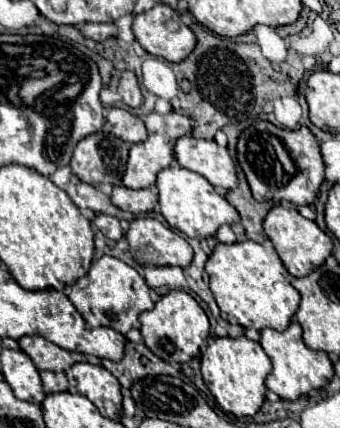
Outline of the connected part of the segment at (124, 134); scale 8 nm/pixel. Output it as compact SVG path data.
M111 108L107 114L107 122L113 126L113 134L125 142L143 142L147 140L145 124L139 116L129 114L123 108Z

